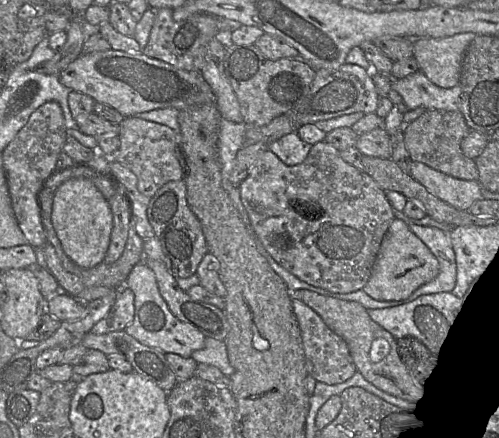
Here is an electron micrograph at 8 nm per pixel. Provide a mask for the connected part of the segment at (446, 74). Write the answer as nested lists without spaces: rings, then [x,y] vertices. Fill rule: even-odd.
[[[460,33],[445,38],[412,39],[419,70],[438,87],[457,86],[464,55],[476,36],[474,33]]]

